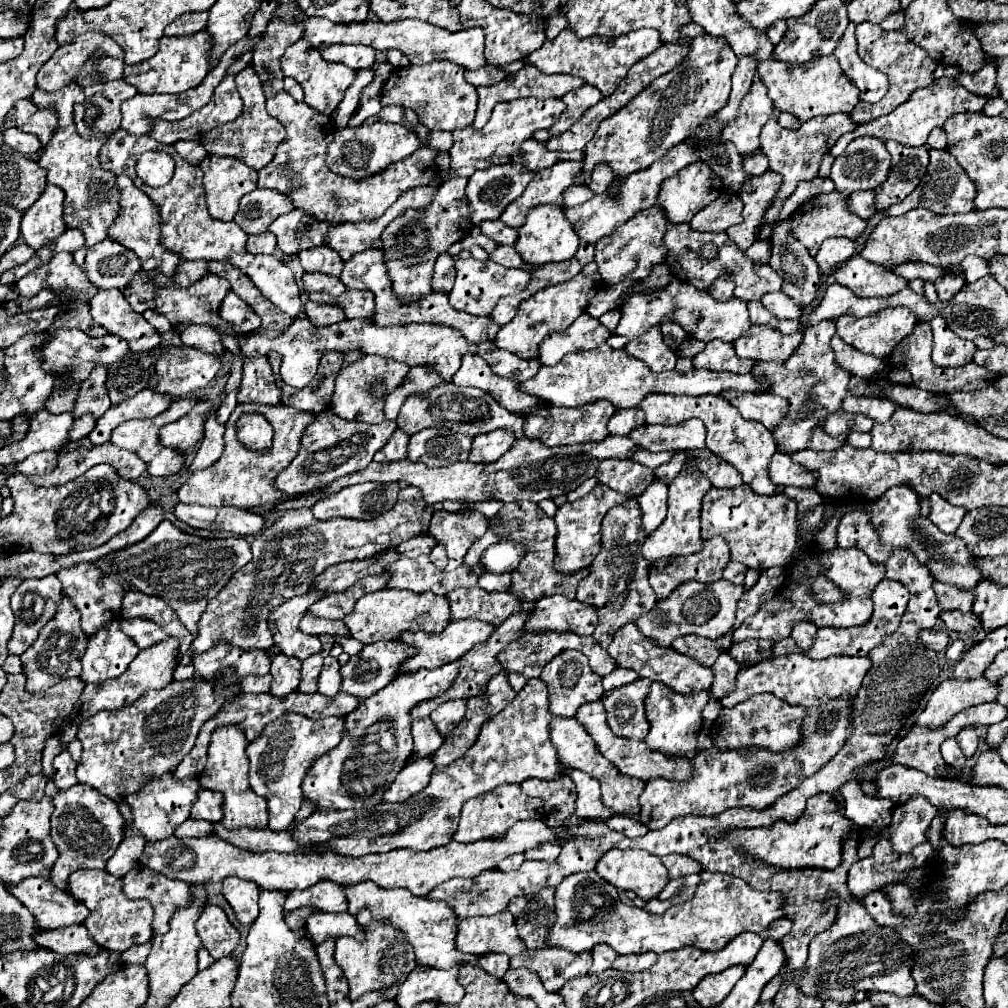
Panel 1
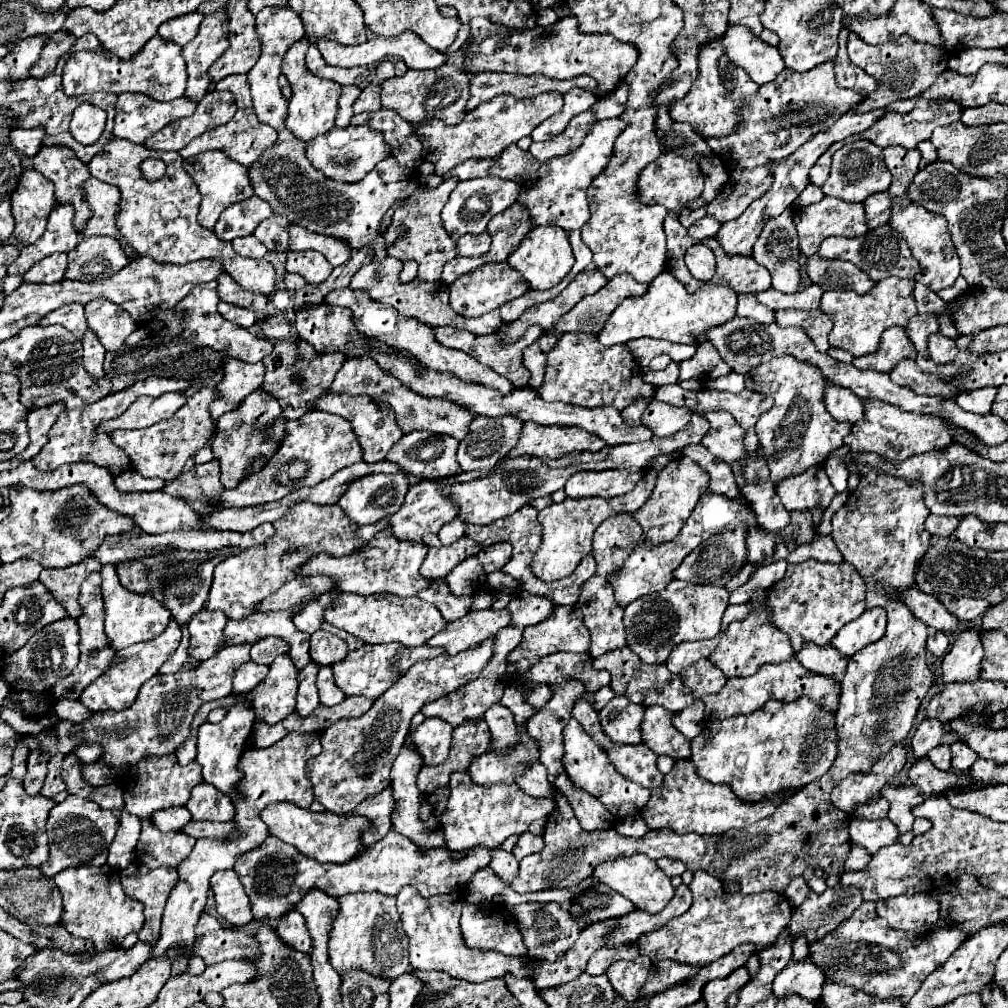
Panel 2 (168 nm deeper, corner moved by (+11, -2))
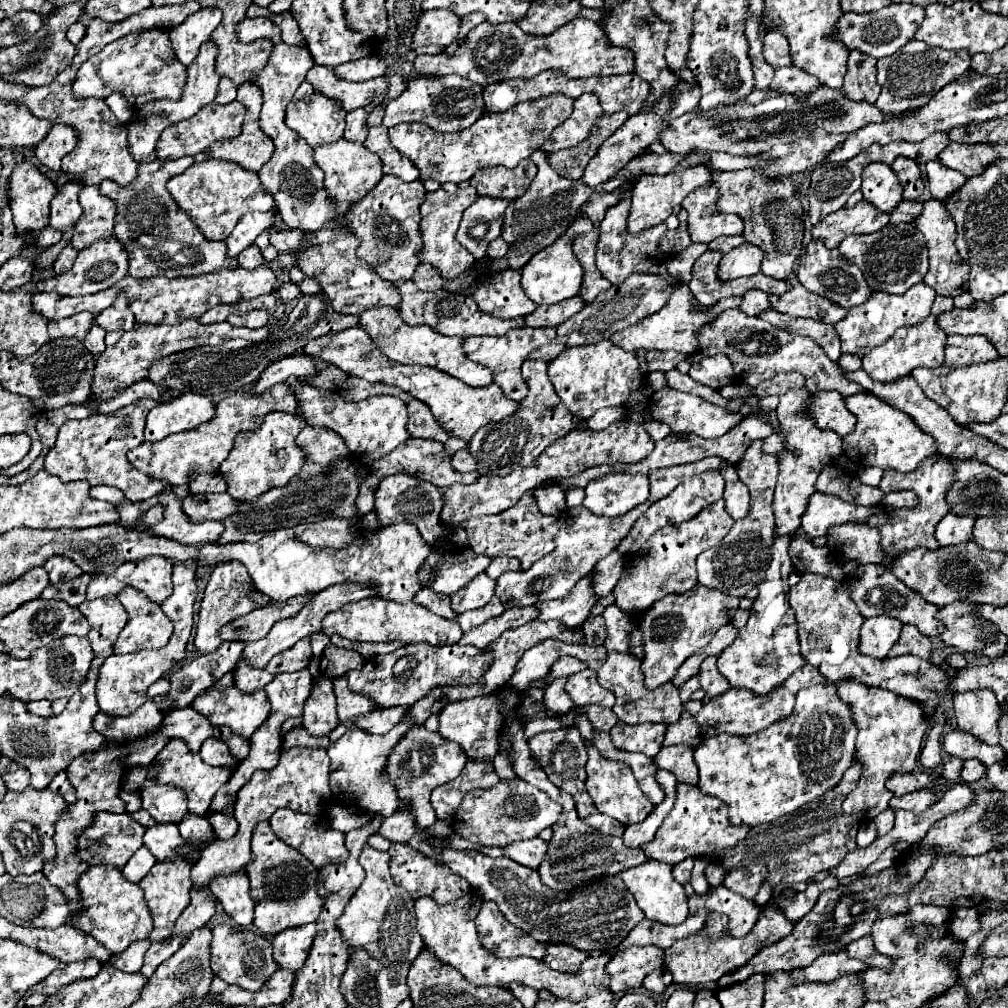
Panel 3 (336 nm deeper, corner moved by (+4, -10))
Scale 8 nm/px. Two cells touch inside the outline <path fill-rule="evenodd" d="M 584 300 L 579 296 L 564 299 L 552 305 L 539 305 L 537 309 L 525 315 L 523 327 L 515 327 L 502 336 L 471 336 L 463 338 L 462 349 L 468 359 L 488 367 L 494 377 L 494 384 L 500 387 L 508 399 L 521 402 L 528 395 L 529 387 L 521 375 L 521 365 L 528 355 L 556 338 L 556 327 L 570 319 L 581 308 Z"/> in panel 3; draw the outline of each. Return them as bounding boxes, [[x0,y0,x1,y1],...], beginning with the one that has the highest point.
[[523,296,585,328],[462,327,556,402]]

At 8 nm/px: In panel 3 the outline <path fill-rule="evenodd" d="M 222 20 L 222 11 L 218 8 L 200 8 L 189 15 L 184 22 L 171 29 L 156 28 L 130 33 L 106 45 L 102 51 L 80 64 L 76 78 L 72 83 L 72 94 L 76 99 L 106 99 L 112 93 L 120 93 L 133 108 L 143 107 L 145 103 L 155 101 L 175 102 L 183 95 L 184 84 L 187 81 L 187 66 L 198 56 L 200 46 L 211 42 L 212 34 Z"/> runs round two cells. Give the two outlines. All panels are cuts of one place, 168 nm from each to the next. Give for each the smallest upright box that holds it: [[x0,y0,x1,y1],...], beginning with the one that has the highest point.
[[167,8,222,66],[72,28,187,108]]

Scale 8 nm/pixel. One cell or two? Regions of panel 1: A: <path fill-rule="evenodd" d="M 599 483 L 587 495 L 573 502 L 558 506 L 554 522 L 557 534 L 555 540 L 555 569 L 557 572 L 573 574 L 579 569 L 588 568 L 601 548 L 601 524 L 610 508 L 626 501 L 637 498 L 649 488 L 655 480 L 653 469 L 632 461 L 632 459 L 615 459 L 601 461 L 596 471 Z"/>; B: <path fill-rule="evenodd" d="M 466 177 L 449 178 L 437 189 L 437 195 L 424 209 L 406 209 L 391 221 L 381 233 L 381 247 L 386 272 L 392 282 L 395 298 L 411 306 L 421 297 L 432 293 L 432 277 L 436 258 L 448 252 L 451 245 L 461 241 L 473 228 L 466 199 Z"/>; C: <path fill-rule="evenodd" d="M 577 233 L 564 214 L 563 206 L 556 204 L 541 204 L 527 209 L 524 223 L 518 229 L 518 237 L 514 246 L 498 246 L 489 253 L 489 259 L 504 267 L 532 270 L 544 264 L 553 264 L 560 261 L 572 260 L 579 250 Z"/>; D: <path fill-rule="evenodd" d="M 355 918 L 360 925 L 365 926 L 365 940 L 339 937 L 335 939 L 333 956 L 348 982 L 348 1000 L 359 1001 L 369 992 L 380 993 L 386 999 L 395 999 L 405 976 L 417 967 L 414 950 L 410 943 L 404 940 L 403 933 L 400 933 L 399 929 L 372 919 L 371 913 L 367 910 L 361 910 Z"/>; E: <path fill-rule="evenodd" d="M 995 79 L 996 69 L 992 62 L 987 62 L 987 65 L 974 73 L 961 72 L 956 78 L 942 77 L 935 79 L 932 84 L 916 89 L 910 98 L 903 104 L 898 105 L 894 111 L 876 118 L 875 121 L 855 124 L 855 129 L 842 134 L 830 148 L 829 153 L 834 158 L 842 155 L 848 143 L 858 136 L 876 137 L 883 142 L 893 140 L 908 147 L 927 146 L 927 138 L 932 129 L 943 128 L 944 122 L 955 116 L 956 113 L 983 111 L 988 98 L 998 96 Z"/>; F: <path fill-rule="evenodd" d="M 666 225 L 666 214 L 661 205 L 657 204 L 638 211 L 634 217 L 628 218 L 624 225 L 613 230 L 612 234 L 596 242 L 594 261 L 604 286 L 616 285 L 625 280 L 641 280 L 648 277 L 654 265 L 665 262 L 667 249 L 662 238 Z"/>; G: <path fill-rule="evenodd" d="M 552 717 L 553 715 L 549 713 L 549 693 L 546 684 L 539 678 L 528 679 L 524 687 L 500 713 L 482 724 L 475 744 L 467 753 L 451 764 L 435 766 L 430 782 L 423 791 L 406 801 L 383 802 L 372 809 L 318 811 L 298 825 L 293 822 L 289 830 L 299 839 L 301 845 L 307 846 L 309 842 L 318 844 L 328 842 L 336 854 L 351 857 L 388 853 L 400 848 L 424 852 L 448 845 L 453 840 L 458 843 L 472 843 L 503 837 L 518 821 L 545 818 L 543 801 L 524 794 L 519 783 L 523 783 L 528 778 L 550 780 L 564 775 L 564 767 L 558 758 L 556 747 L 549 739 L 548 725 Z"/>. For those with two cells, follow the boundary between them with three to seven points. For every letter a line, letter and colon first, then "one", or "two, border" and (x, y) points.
A: two, border (599, 482), (606, 484), (617, 492), (623, 493), (628, 498)
B: one
C: two, border (514, 246), (523, 260), (533, 266)
D: one
E: two, border (956, 78), (955, 80), (958, 83), (973, 94), (986, 95), (988, 97)
F: one
G: two, border (518, 784), (499, 784), (469, 798), (460, 808), (456, 830), (451, 835), (452, 840)

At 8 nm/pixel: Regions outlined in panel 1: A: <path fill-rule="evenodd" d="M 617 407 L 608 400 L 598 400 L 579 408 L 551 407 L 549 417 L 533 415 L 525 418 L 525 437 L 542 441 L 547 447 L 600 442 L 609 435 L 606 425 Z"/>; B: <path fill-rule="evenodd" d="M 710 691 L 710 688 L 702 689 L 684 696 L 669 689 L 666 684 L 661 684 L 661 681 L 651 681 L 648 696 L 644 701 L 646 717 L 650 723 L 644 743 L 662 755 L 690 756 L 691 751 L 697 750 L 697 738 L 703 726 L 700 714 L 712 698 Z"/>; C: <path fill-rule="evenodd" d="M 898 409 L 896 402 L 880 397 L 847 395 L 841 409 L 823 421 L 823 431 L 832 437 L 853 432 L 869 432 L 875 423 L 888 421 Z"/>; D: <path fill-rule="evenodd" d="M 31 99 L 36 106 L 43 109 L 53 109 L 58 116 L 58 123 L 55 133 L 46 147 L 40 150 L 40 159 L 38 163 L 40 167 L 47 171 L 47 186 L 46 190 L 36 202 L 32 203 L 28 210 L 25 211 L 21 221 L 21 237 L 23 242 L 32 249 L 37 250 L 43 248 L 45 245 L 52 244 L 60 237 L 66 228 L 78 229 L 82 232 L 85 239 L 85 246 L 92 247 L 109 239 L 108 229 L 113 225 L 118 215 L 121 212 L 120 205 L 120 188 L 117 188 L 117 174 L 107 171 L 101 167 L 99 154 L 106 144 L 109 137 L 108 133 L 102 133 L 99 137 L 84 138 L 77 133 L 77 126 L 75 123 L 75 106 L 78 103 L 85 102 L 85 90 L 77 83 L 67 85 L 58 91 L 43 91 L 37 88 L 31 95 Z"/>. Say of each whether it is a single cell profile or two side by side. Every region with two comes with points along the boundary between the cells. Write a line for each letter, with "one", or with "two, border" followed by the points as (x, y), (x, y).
A: one
B: one
C: two, border (841, 408), (851, 412), (861, 412), (875, 422)
D: two, border (47, 184), (55, 184), (64, 193), (62, 218), (67, 227)

